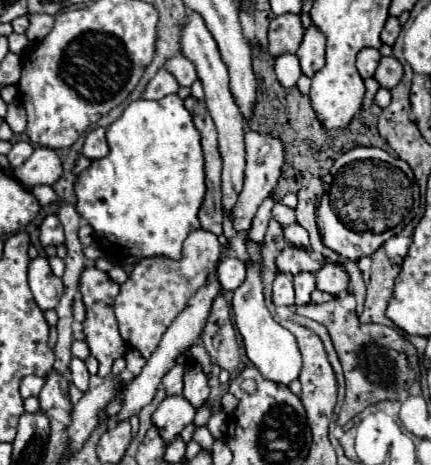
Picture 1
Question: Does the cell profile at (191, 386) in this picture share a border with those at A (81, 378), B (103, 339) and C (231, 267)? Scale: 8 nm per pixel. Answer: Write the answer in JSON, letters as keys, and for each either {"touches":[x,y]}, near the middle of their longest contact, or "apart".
{"A":"apart","B":"apart","C":"apart"}

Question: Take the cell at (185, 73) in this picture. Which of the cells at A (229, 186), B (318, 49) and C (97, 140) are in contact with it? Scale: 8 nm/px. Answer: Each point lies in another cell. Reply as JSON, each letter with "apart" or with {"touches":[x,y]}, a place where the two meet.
{"A":{"touches":[191,62]},"B":"apart","C":"apart"}

